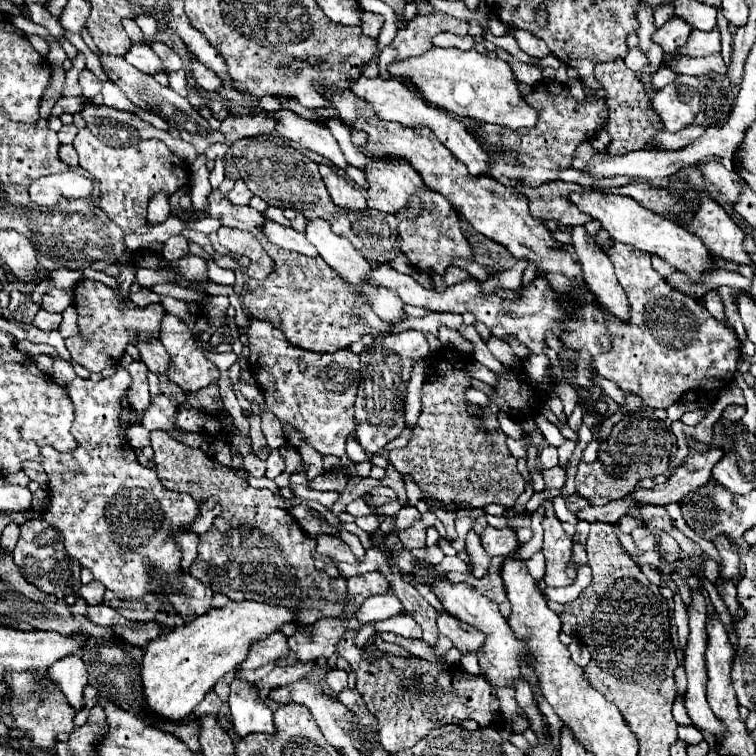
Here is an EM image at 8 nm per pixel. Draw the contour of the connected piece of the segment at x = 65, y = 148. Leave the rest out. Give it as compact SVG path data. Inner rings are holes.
M62 144L60 146L60 158L66 164L70 164L70 166L76 166L78 164L78 154L76 154L76 150L74 150L72 144Z

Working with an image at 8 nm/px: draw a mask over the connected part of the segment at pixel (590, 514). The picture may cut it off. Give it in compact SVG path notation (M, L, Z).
M622 498L622 500L614 500L614 502L608 502L604 506L588 506L584 510L580 510L576 516L578 520L586 520L590 524L594 522L618 522L622 516L634 512L634 502L630 502L630 498Z

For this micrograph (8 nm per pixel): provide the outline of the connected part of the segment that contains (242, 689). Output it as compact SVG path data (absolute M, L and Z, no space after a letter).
M234 680L230 686L230 712L232 712L232 726L238 736L264 732L274 734L272 710L268 704L258 700L256 690L250 682Z

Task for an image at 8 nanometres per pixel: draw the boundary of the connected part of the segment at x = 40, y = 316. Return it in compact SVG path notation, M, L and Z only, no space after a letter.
M42 308L38 310L38 314L36 314L34 320L32 320L32 324L34 324L36 328L42 328L42 330L46 330L46 332L50 332L50 330L58 330L60 322L62 322L62 314L46 312L46 310L42 310Z

